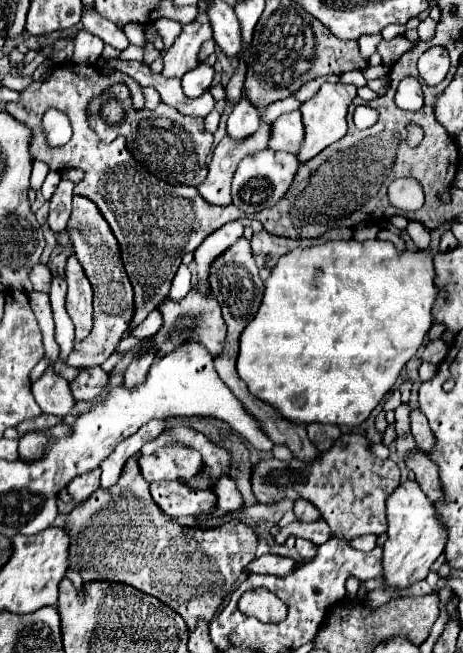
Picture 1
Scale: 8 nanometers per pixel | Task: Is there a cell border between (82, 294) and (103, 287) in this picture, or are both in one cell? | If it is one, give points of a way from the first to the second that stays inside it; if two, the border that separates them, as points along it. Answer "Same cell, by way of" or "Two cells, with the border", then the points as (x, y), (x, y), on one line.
Two cells, with the border (74, 255), (79, 259), (94, 292), (94, 324), (91, 333), (82, 342), (76, 341)

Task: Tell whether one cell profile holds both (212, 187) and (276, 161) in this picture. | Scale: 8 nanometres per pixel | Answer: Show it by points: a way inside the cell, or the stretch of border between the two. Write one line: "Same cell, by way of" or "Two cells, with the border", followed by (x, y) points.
Two cells, with the border (232, 205), (232, 181), (241, 160), (244, 160), (249, 154), (253, 154), (253, 152), (258, 152), (268, 147)

